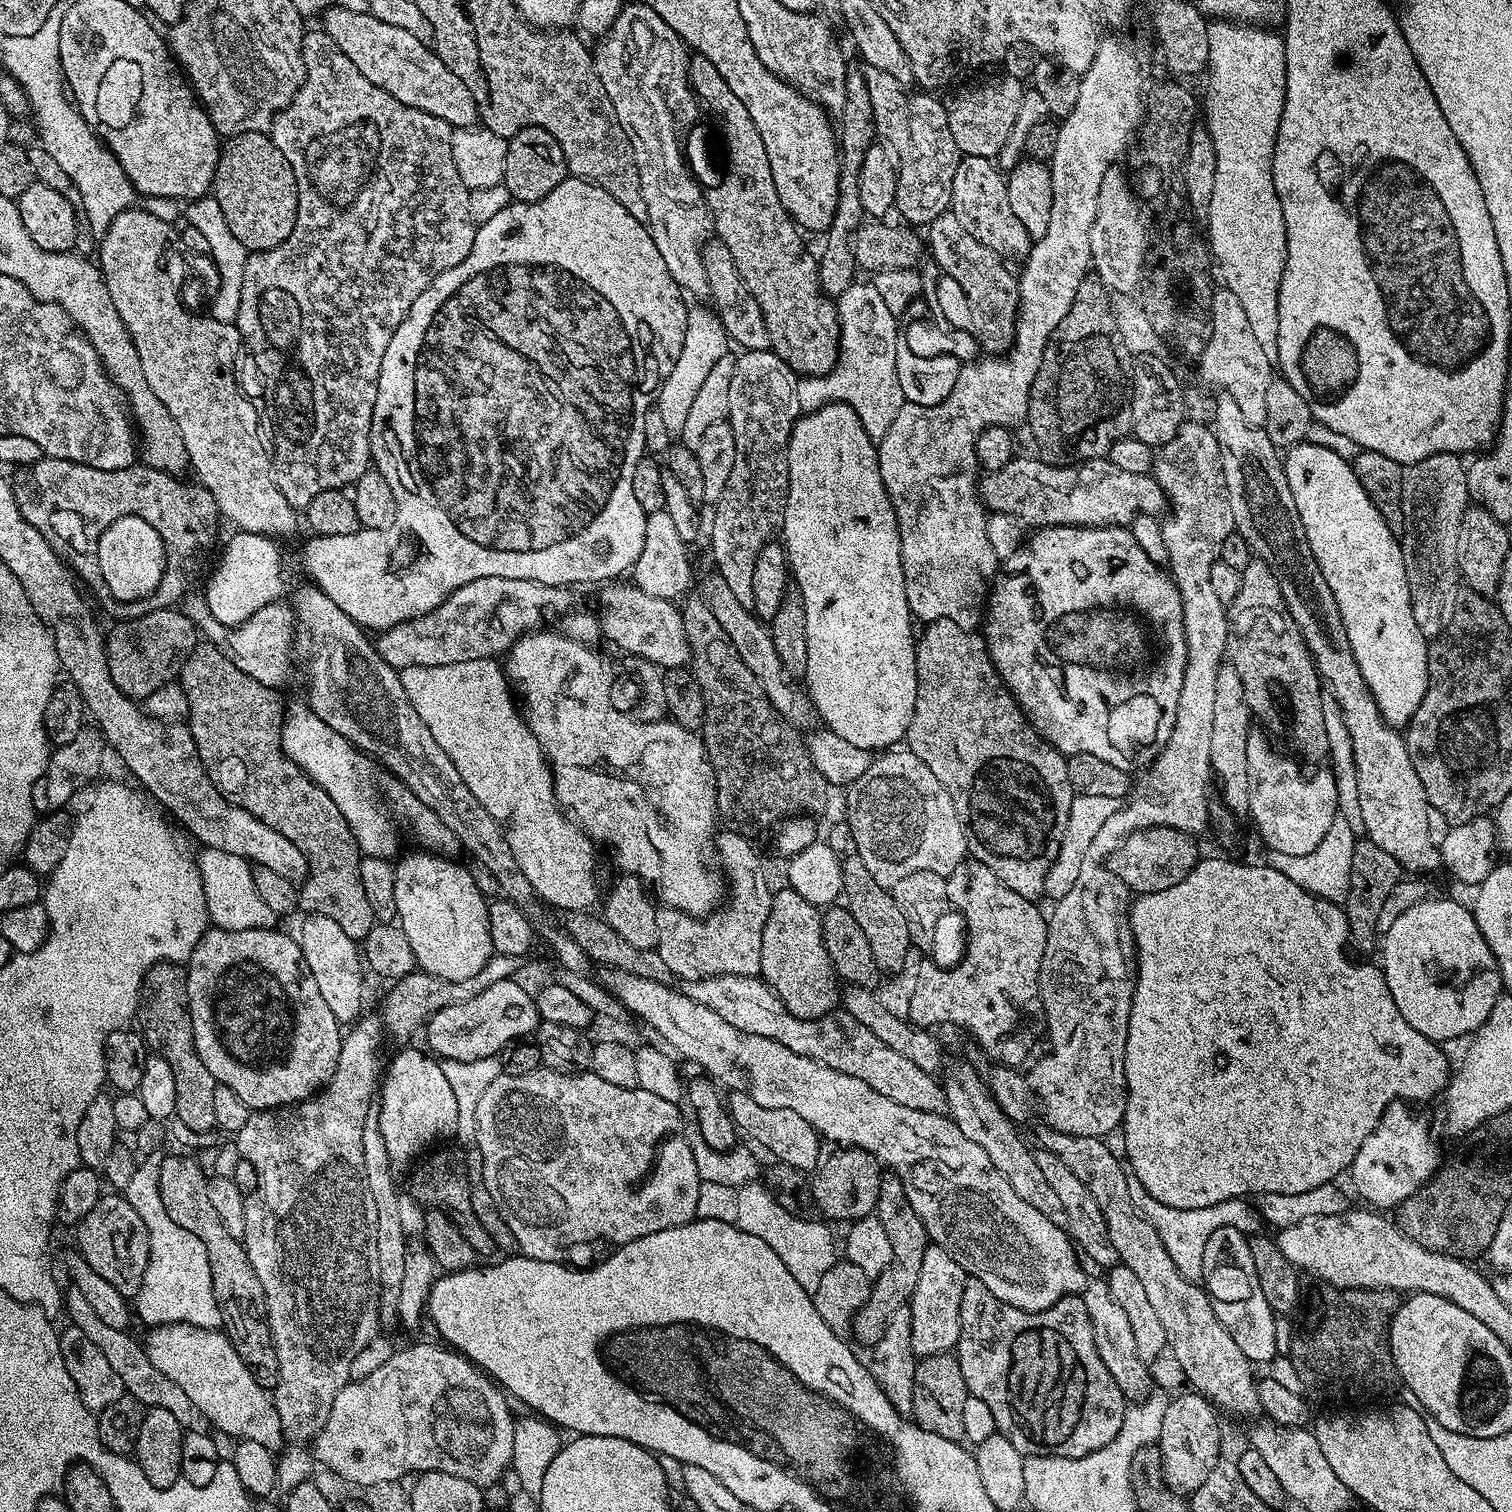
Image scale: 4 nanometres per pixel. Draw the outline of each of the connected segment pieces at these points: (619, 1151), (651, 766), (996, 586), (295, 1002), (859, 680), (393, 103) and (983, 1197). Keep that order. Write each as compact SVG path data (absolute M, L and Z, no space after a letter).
M543 1066L530 1074L506 1076L501 1074L490 1082L486 1090L482 1090L482 1099L478 1102L476 1115L476 1138L474 1147L482 1154L482 1178L486 1190L490 1190L490 1198L494 1198L494 1206L498 1206L498 1214L506 1226L510 1226L510 1234L514 1234L519 1255L529 1256L535 1260L559 1261L560 1255L575 1244L592 1244L595 1240L609 1240L612 1246L628 1244L638 1238L646 1238L646 1234L658 1234L658 1230L677 1228L683 1224L691 1224L696 1217L698 1190L701 1183L698 1166L694 1162L694 1154L690 1150L688 1132L684 1128L684 1120L680 1117L681 1109L674 1102L666 1102L666 1098L658 1098L650 1094L650 1090L641 1088L623 1088L610 1082L602 1082L593 1072L555 1072Z
M544 631L530 632L514 641L506 653L506 659L508 659L508 664L506 660L506 675L509 685L514 689L519 703L522 705L522 715L528 722L528 728L534 734L534 738L538 740L538 746L544 751L544 758L552 770L552 785L556 791L556 803L575 823L579 824L580 829L588 835L589 840L597 845L605 844L606 847L612 848L612 856L616 859L617 866L621 868L619 871L643 880L663 907L673 908L679 912L701 918L711 915L725 899L726 880L715 867L712 869L708 865L708 860L704 857L704 851L707 848L709 851L710 845L713 843L714 833L718 828L718 817L716 779L714 778L714 770L710 766L710 758L706 754L703 739L693 729L678 726L670 718L644 723L636 719L635 715L628 713L627 716L626 713L619 712L615 702L612 701L612 668L599 656L600 652L593 647L572 641L561 635L559 631Z
M1058 526L1033 531L1008 560L999 565L991 581L986 615L982 620L982 635L988 643L988 653L1025 718L1036 728L1043 740L1053 744L1065 757L1074 754L1094 754L1110 766L1118 766L1130 774L1152 763L1166 746L1174 718L1178 714L1178 694L1182 694L1182 674L1186 670L1186 634L1182 618L1182 598L1176 581L1161 565L1146 556L1135 541L1134 534L1124 526L1114 528L1075 528Z
M215 926L209 927L209 932L204 937L196 940L196 949L186 962L188 973L188 1009L190 1010L190 1022L194 1030L194 1046L198 1050L198 1058L202 1058L206 1070L214 1074L217 1084L230 1086L242 1102L246 1102L249 1110L267 1110L270 1108L287 1108L299 1104L302 1100L308 1100L316 1095L324 1085L330 1082L334 1074L334 1066L338 1066L338 1054L340 1053L340 1041L342 1039L342 1025L334 1018L330 1006L326 1006L322 999L322 993L318 990L318 982L314 982L314 974L310 974L310 966L306 966L306 958L300 949L299 939L287 936L284 932L276 932L271 928L255 928L254 930L240 930L227 932Z
M827 404L822 406L818 410L813 412L805 412L792 426L792 433L789 436L788 444L788 462L789 462L789 488L787 496L782 505L782 526L784 522L784 537L782 537L782 543L784 550L788 554L788 566L790 569L791 579L794 581L795 587L799 588L802 594L802 602L804 603L804 609L806 610L806 650L808 651L808 657L806 658L806 670L802 677L803 683L806 685L806 693L812 700L813 706L816 708L816 715L822 721L823 727L829 728L834 734L838 734L838 738L846 738L846 742L851 742L853 746L859 748L866 748L869 750L888 750L896 744L905 739L908 734L908 727L910 726L910 718L914 714L914 702L916 701L916 695L918 694L918 678L916 677L916 642L917 637L912 636L912 624L914 625L914 617L910 606L906 602L906 582L904 581L904 575L902 574L902 546L900 545L900 535L898 534L898 522L896 521L896 515L894 514L894 506L890 502L890 498L886 494L886 486L882 482L882 474L880 473L880 467L878 466L878 448L877 445L868 437L866 430L862 426L860 416L855 412L848 404Z
M323 30L305 31L300 53L304 59L304 81L294 94L290 106L282 109L274 118L270 133L274 146L282 150L298 182L298 218L286 242L274 246L274 250L269 252L249 255L246 275L242 277L242 306L238 306L235 322L247 351L248 348L252 351L252 360L257 370L264 375L264 388L268 391L268 400L276 415L276 441L270 444L276 485L282 498L286 498L286 502L290 502L290 506L297 510L307 508L310 502L314 502L314 497L322 494L322 490L347 489L364 472L369 471L372 464L372 415L374 402L378 398L378 378L386 346L390 346L390 338L394 338L394 330L398 330L410 306L418 302L418 294L422 294L422 290L426 290L426 286L430 286L438 274L458 266L458 262L470 254L477 229L470 218L470 189L466 182L462 182L462 178L458 178L454 154L450 151L450 125L442 122L442 118L434 118L434 114L426 114L422 110L414 110L414 106L398 102L398 98L374 86L374 82L359 72L358 66L354 66L354 62L342 54L342 50Z
M615 970L603 974L602 984L614 995L619 1007L645 1020L681 1061L689 1059L698 1062L703 1075L725 1089L728 1087L729 1093L748 1094L761 1106L794 1110L825 1141L833 1140L836 1146L844 1148L861 1148L879 1160L891 1175L899 1178L902 1186L906 1186L906 1198L910 1198L914 1214L922 1218L929 1241L935 1247L946 1250L950 1258L954 1258L954 1262L958 1262L958 1266L962 1266L971 1279L982 1282L994 1298L1002 1298L1002 1302L1027 1312L1041 1312L1057 1304L1064 1296L1083 1293L1086 1277L1076 1261L1078 1252L1067 1231L1046 1218L1040 1210L1034 1210L1028 1202L1022 1202L1022 1198L1014 1194L1010 1182L994 1170L986 1150L970 1142L970 1138L966 1138L966 1134L962 1134L962 1130L958 1130L956 1123L947 1115L910 1110L910 1106L902 1106L902 1102L894 1102L878 1094L878 1090L866 1086L860 1078L850 1078L848 1074L830 1070L830 1066L814 1062L802 1054L794 1054L794 1050L786 1050L786 1046L770 1038L746 1034L746 1030L738 1030L738 1026L730 1026L726 1018L714 1014L710 1006L694 1002L683 991L676 989L675 992L675 987L638 978L638 974Z

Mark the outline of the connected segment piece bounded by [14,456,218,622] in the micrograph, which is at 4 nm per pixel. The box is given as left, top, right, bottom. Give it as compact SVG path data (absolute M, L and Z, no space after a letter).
M44 456L30 466L21 467L17 472L20 473L17 474L16 480L14 476L14 498L18 502L18 510L22 510L22 518L26 518L26 522L30 522L30 526L34 526L34 530L38 530L54 545L56 551L67 561L71 571L81 581L84 579L88 583L95 603L113 621L133 620L142 616L142 610L114 610L108 604L106 590L100 586L102 582L96 574L96 568L92 566L92 562L98 558L94 554L94 532L98 532L100 526L112 526L114 522L130 520L134 516L134 512L138 512L140 516L144 516L148 522L152 522L164 534L168 552L170 552L168 592L162 596L164 608L176 608L189 595L188 587L195 582L196 575L203 570L204 563L207 562L208 555L211 554L212 547L216 544L218 513L214 498L200 483L187 484L179 475L150 468L140 462L133 464L131 468L122 470L98 470L94 466L86 466L53 456Z

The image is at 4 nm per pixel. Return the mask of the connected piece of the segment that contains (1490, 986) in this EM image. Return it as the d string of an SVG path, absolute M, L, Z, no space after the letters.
M1427 898L1420 905L1412 906L1404 914L1399 915L1382 936L1382 952L1384 948L1384 964L1382 971L1386 978L1386 986L1390 990L1390 998L1394 998L1394 1006L1398 1006L1398 1014L1418 1030L1418 1034L1426 1034L1426 1038L1437 1042L1456 1040L1459 1036L1471 1037L1490 1018L1490 1010L1494 1010L1494 1002L1502 994L1498 962L1486 946L1486 938L1482 938L1482 930L1478 930L1478 922L1474 922L1471 907L1467 903L1459 904L1456 900L1434 900Z

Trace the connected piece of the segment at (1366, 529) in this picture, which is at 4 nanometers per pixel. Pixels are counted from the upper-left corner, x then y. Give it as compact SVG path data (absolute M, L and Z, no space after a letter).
M1301 442L1287 449L1282 459L1286 482L1290 482L1290 494L1294 494L1294 506L1298 506L1298 518L1302 518L1302 530L1306 530L1306 542L1310 542L1310 550L1318 562L1318 570L1322 570L1322 578L1326 578L1326 586L1330 586L1330 594L1334 594L1334 602L1338 602L1338 614L1342 614L1342 626L1346 626L1346 638L1350 638L1350 650L1354 650L1358 670L1362 670L1362 678L1366 678L1366 686L1384 721L1397 730L1407 729L1414 710L1418 710L1428 689L1429 641L1422 634L1422 630L1418 630L1418 622L1414 622L1414 610L1410 610L1410 586L1406 582L1406 562L1402 562L1402 550L1397 533L1392 532L1390 526L1386 526L1386 518L1378 514L1378 506L1374 506L1366 490L1362 490L1362 482L1358 482L1351 463L1338 458L1334 450L1326 450L1326 446L1322 446L1319 442Z

